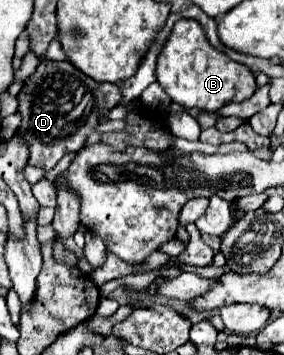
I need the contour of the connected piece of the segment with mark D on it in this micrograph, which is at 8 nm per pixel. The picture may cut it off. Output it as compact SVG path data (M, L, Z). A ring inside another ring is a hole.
M46 60L40 62L38 70L26 80L26 86L18 94L18 100L18 112L22 116L22 126L18 132L30 142L28 164L52 170L64 154L78 152L84 146L86 136L94 132L98 118L120 102L120 92L116 84L98 84L66 60Z

